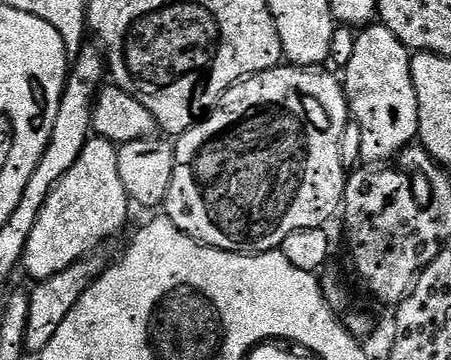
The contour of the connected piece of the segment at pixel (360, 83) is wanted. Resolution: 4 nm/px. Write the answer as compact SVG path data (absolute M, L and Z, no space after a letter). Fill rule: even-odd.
M369 25L356 36L351 61L343 68L343 86L349 98L352 122L359 125L361 158L366 164L381 165L400 156L418 138L419 101L411 81L411 52L403 45L403 41L399 41L399 37L395 37L395 33L391 33L391 29L383 25Z

